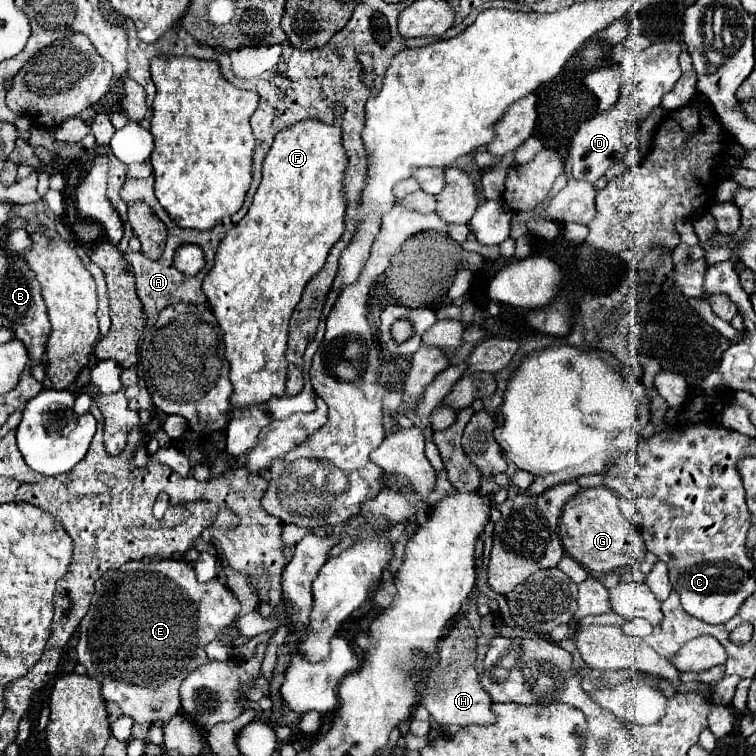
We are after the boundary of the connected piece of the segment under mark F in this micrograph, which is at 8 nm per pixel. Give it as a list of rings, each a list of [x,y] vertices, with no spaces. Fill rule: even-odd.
[[[305,119],[281,131],[275,137],[271,151],[263,163],[263,179],[253,197],[247,215],[227,231],[219,241],[215,265],[203,279],[203,293],[207,295],[211,311],[219,321],[225,337],[225,357],[231,365],[229,377],[233,383],[233,407],[253,407],[267,403],[273,395],[283,397],[287,379],[287,327],[295,305],[311,277],[315,277],[331,247],[345,231],[347,199],[343,195],[343,179],[347,169],[347,155],[343,149],[341,127]]]

